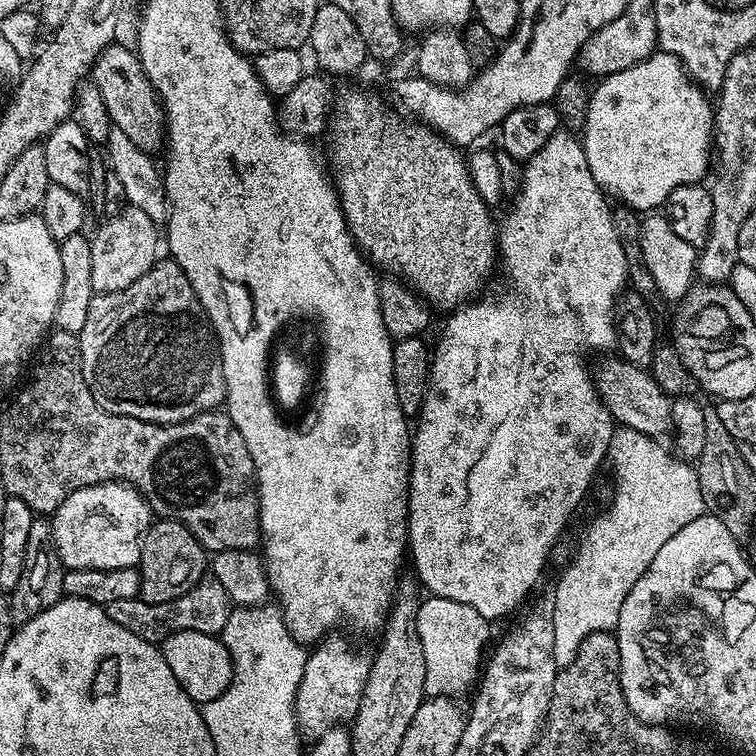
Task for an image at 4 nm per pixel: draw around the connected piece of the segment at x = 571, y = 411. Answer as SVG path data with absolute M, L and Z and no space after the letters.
M557 130L546 146L542 146L542 150L538 150L538 154L531 156L523 165L522 179L518 184L520 193L512 209L498 220L498 275L483 295L455 309L449 315L452 317L445 322L444 333L436 348L434 344L430 356L428 392L424 395L424 405L418 417L421 424L417 428L415 425L410 436L412 466L408 473L408 552L410 564L416 567L414 575L431 595L450 598L450 602L462 602L462 606L474 606L474 610L478 610L478 614L489 622L495 622L499 616L510 615L524 599L527 601L533 595L532 587L539 582L556 539L563 534L568 519L583 502L600 463L605 463L614 431L612 415L598 394L593 373L584 365L584 355L600 352L603 348L611 349L615 345L614 306L617 296L626 288L626 254L622 254L618 234L614 234L609 201L594 182L594 174L590 174L583 143L564 131Z

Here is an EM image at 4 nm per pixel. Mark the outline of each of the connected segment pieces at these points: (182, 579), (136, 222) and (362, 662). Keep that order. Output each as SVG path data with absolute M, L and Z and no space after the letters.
M157 519L148 525L144 539L140 542L140 595L139 599L145 600L148 604L158 602L170 602L186 590L190 590L199 580L206 576L206 553L204 548L176 520Z
M125 206L118 214L114 214L113 216L107 217L103 221L105 224L101 226L100 229L97 230L96 233L91 233L90 239L92 241L92 249L90 250L91 255L91 281L94 282L94 290L96 292L113 292L114 290L126 290L126 286L130 286L130 282L138 282L138 278L142 278L142 274L146 274L146 270L150 270L156 264L158 259L158 253L156 251L159 248L162 248L162 232L158 229L157 221L154 221L150 218L150 214L145 214L144 211L138 210L137 208L131 206Z
M328 634L308 652L306 670L296 695L296 723L303 735L315 738L326 730L351 722L358 714L366 678L372 669L371 651L356 649L347 644L340 634Z

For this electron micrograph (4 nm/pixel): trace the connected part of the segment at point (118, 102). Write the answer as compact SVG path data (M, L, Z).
M121 42L107 44L92 63L90 73L91 83L98 86L98 94L102 94L102 102L106 102L106 110L112 128L122 130L138 150L149 154L163 149L166 144L166 129L164 127L164 105L160 96L154 90L150 78L140 65L140 57L131 47Z

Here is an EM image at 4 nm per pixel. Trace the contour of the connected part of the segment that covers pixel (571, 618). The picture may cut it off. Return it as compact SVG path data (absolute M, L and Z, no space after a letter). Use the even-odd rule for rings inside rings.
M671 451L624 452L624 456L620 456L620 464L616 464L610 470L610 477L616 483L616 493L613 494L608 509L601 516L594 517L592 525L585 530L584 541L581 542L576 557L569 562L568 569L561 574L560 581L557 582L556 589L554 589L554 658L558 662L565 659L564 644L568 644L566 652L571 657L578 654L578 646L582 646L582 642L590 634L612 632L615 629L618 622L618 610L622 610L622 602L626 602L626 594L630 594L630 590L634 590L634 582L638 582L638 578L642 578L642 574L646 574L646 566L650 566L650 562L654 562L654 554L658 554L658 550L662 550L662 546L666 546L666 542L670 542L670 538L674 538L674 534L678 534L678 530L682 530L682 526L690 526L690 522L694 522L694 518L705 515L706 512L702 502L702 486L698 486L698 474L695 467L691 463L675 458Z

